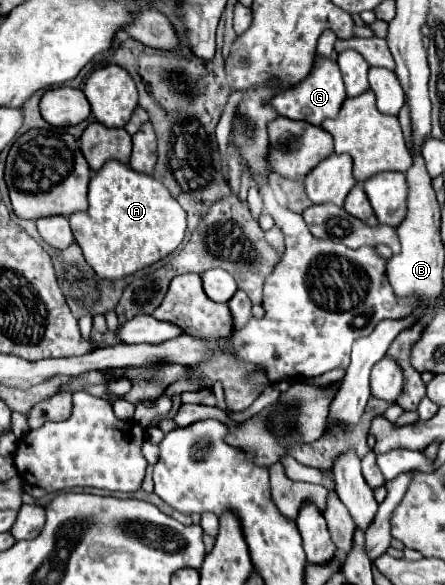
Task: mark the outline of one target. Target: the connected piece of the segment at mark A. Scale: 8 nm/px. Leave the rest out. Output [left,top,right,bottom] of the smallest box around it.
[69,161,187,279]

